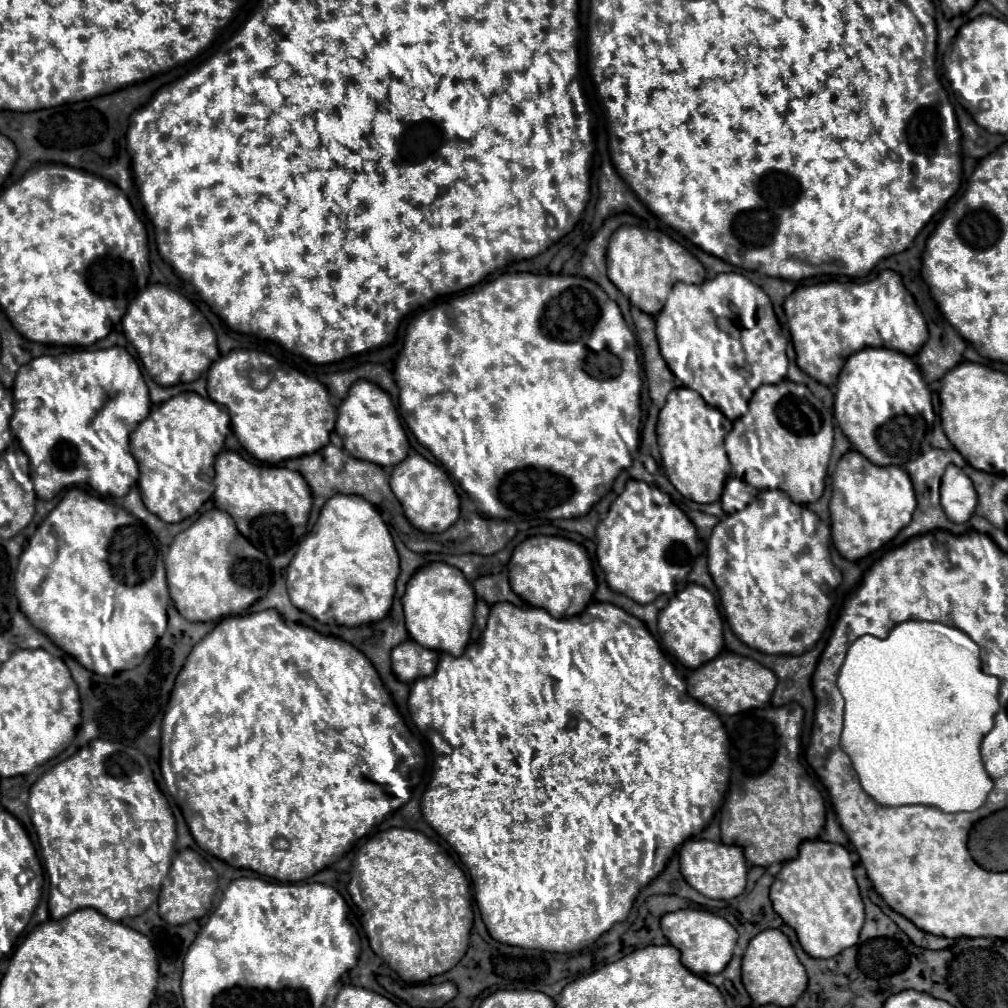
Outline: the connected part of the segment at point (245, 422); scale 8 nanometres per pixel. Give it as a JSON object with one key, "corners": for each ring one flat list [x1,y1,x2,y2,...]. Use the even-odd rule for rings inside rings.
{"corners":[[234,349,212,363,208,369,208,397,228,409,230,425,240,445,254,459,270,465,316,453,330,443,330,431,336,425,336,409,320,381,288,365,280,367,274,357,252,349],[260,367,276,367,276,371,270,385,256,391,250,387,248,373]]}

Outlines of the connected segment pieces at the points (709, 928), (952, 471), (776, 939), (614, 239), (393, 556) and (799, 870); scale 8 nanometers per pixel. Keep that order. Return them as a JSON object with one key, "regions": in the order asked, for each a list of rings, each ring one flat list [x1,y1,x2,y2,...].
{"regions":[[[694,909,672,911,662,915,660,925,666,939,682,953,682,963,696,975,720,973,728,965,738,939,736,929,726,919,706,911,694,911]],[[948,465,940,483,940,503,952,523,966,523,978,503,970,477,956,465]],[[766,929,750,941,742,957,742,983,756,1005,772,1003,780,1007,792,1007,804,993,808,979,788,937,778,929]],[[623,225,608,241,608,277,630,299,634,307,648,315,658,315,670,293,670,287,678,281,704,283,706,269,692,257,680,243,672,241,660,231]],[[336,493,324,503,312,531,300,541,286,569,286,587,292,603,316,621,360,627,388,615,398,575,398,553,378,509,360,495]],[[804,841,796,859,782,865,770,887,776,913,790,925,810,957,828,959,856,945,864,925,864,903,852,873,850,853,836,843]]]}

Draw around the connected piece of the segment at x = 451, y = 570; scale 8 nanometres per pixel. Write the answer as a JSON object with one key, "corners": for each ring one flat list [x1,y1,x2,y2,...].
{"corners":[[430,563,418,569,406,585,402,605,406,615,406,629,416,643,432,651,450,653,454,657,464,653,474,625,476,595,460,569,446,563]]}

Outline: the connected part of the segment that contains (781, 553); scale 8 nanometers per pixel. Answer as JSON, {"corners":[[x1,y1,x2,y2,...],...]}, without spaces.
{"corners":[[778,489,760,491,750,505,722,517,714,527,706,549,708,571,718,587,719,598,732,631,748,647,770,655,802,655,820,639,828,623,834,591,842,583,842,573,834,567,828,547,814,541,818,527,820,519,814,512,805,505,792,502,784,491]]}

